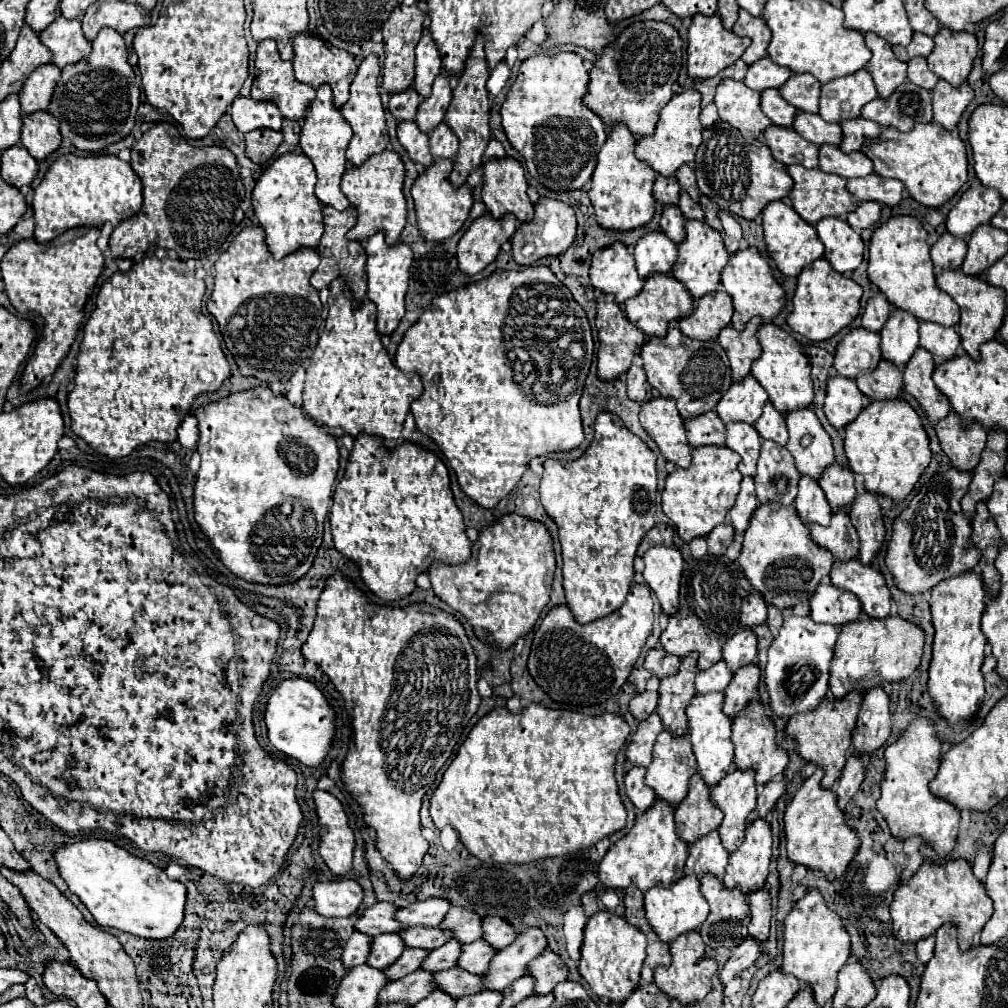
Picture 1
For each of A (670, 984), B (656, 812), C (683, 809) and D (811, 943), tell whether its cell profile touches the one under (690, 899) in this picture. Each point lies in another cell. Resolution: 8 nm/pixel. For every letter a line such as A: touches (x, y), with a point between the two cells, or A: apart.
A: touches (684, 933)
B: touches (663, 884)
C: apart
D: apart

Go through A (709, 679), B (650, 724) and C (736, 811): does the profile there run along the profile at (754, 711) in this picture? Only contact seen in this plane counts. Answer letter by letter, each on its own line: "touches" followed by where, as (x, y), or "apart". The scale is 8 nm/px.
A: apart
B: apart
C: touches (747, 769)

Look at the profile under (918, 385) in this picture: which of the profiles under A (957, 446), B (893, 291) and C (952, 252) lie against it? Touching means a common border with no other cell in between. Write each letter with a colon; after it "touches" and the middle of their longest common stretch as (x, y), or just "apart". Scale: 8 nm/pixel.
A: touches (944, 417)
B: apart
C: apart

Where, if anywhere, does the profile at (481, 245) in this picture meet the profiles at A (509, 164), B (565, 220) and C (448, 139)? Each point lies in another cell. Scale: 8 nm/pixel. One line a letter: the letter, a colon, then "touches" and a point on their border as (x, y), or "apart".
A: touches (503, 214)
B: touches (514, 232)
C: apart

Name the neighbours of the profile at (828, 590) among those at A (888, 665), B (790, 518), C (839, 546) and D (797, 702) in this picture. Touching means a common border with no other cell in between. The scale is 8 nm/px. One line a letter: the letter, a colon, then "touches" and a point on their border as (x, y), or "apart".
A: touches (850, 621)
B: touches (814, 591)
C: apart
D: touches (823, 622)

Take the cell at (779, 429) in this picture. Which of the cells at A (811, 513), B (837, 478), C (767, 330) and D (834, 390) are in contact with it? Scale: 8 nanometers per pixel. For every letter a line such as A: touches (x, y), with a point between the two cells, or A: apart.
A: apart
B: apart
C: touches (775, 408)
D: apart

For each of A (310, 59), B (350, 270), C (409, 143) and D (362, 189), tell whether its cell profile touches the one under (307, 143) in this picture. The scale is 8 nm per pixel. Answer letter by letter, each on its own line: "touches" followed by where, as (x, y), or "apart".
A: touches (332, 93)
B: touches (335, 208)
C: apart
D: touches (342, 189)

